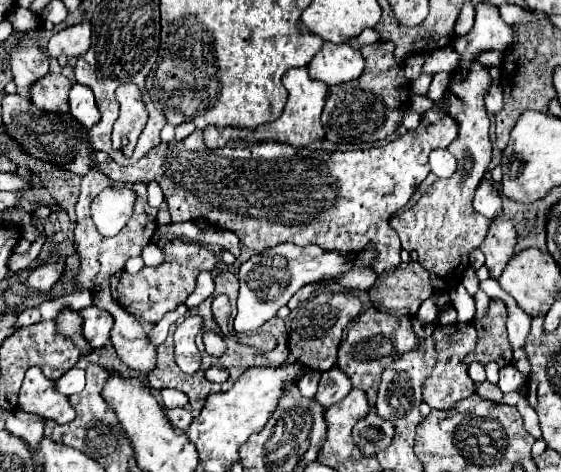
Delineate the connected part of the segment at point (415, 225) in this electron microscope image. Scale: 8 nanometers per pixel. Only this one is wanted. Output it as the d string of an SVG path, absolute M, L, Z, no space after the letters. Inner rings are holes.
M473 64L459 80L455 74L451 76L445 92L445 106L449 116L453 116L453 120L459 124L459 134L447 150L457 158L457 172L443 182L431 184L413 208L403 210L389 220L389 226L401 238L401 248L407 252L417 252L419 264L431 272L431 284L435 290L451 290L459 284L465 268L469 266L469 252L485 240L491 226L491 222L485 216L475 214L471 206L473 194L491 162L489 116L483 104L489 88L491 76L481 64Z

